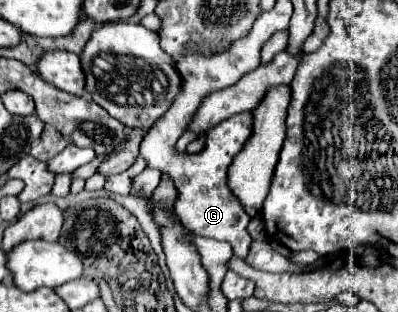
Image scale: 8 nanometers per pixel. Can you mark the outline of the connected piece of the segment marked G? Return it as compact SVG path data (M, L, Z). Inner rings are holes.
M166 112L142 140L140 154L148 162L148 166L160 168L162 172L172 176L178 190L174 210L180 222L186 226L186 230L198 236L225 240L231 245L236 257L245 259L252 242L250 234L246 232L250 218L242 210L234 194L228 190L226 172L232 158L238 154L238 150L244 146L244 142L252 132L252 114L250 112L236 114L224 120L220 126L212 128L206 134L206 148L198 154L174 152L174 144L180 138L182 130L184 130L184 112Z

